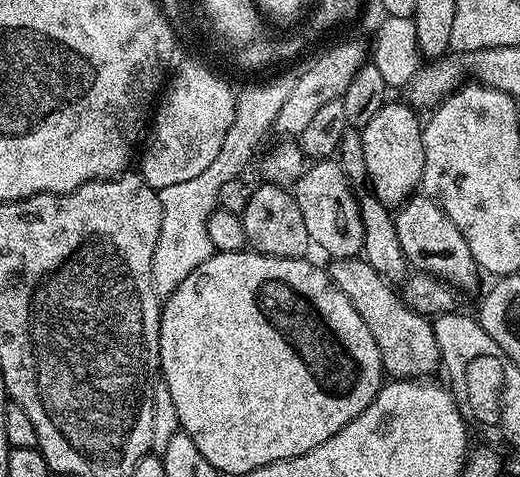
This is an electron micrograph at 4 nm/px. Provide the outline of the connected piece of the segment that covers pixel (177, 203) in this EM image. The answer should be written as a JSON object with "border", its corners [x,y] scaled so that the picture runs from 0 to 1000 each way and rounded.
{"border":[[[531,161],[525,170],[508,170],[502,178],[477,178],[454,195],[454,247],[435,275],[435,291],[427,291],[427,308],[419,327],[388,367],[373,367],[373,375],[358,375],[358,384],[333,384],[329,392],[306,398],[312,426],[312,484],[304,493],[304,509],[296,518],[292,545],[292,591],[300,621],[321,627],[337,610],[342,593],[373,568],[373,560],[388,560],[396,543],[410,535],[404,509],[400,461],[419,434],[419,400],[427,384],[435,384],[456,367],[467,365],[469,352],[485,338],[500,294],[517,277],[525,277],[535,231],[565,184],[569,161]]]}

